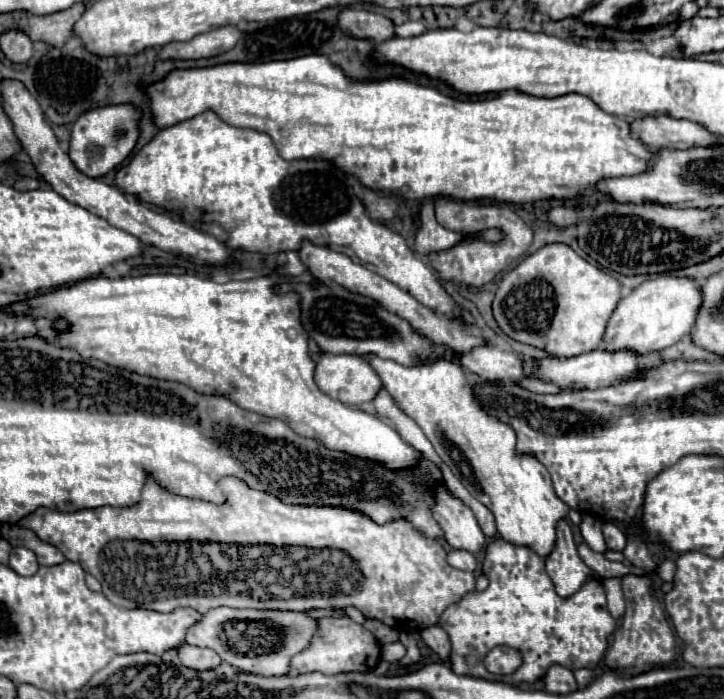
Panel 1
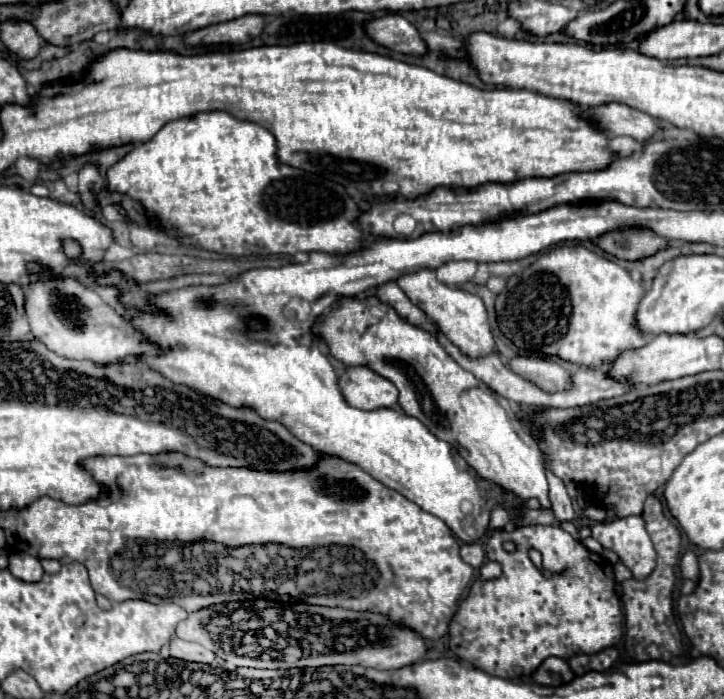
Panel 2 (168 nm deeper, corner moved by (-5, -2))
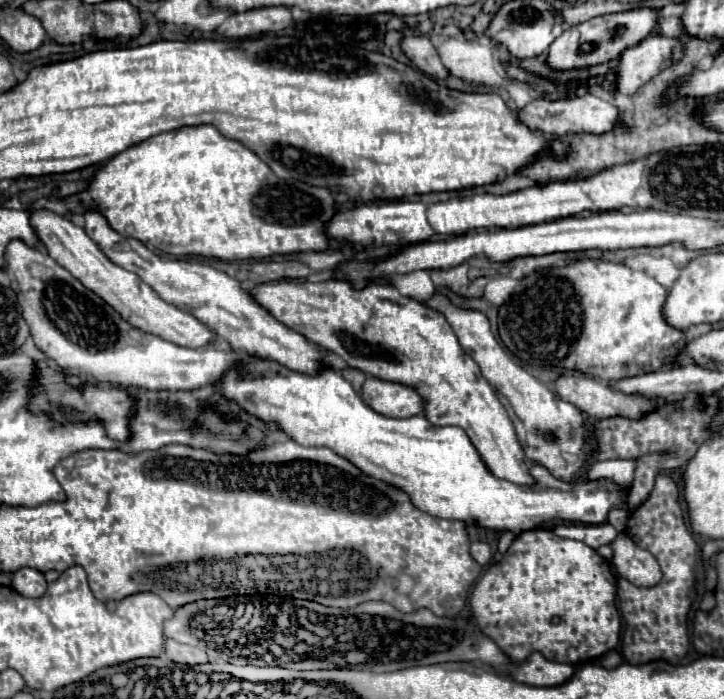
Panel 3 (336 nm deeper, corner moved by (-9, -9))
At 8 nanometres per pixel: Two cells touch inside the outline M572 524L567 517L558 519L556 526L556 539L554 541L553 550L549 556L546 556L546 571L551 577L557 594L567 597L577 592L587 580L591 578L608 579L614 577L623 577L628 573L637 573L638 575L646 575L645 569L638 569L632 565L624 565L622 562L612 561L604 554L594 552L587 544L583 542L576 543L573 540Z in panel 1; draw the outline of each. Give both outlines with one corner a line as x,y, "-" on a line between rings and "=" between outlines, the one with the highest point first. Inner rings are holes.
567,517
558,519
553,550
546,556
546,571
557,594
567,597
577,592
587,580
600,579
581,560
573,540
572,524
=
579,542
576,545
578,554
585,562
588,568
591,568
593,572
599,575
600,579
608,579
614,577
623,577
628,573
637,573
638,575
646,575
645,569
638,569
632,567
632,565
624,565
622,562
612,561
609,557
604,554
594,552
587,544

